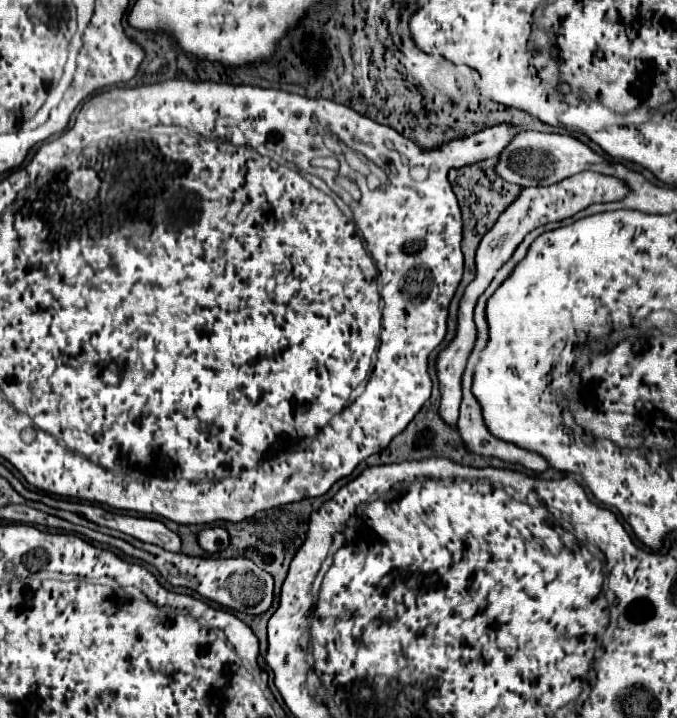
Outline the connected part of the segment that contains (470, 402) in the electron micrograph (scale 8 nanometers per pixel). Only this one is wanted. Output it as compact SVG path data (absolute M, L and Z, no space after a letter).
M529 234L523 242L521 242L521 246L515 250L515 254L513 254L513 258L495 274L495 278L493 278L493 282L489 284L489 288L485 290L485 294L477 300L477 310L475 310L475 322L477 322L477 346L473 348L473 354L469 356L469 366L465 368L465 374L463 374L463 402L461 402L461 414L459 414L459 422L457 422L457 426L459 426L459 430L461 430L461 438L463 438L463 442L473 450L473 452L477 452L477 454L483 454L483 456L495 456L495 458L501 458L501 460L505 460L505 462L517 462L517 464L523 464L525 468L529 468L529 470L533 470L533 472L543 472L549 464L547 464L547 460L541 456L541 454L537 454L537 452L531 452L531 450L525 450L525 448L521 448L521 446L517 446L517 444L513 444L513 442L505 442L505 440L501 440L501 438L497 438L497 436L493 436L491 432L489 432L489 428L487 428L487 424L485 424L485 420L483 420L483 410L481 410L481 404L477 402L477 398L473 396L473 392L471 392L471 384L473 384L473 372L475 372L475 364L477 364L477 360L479 360L479 356L481 356L481 352L483 352L483 348L487 346L487 342L489 342L489 326L487 326L487 318L485 318L485 306L487 306L487 300L493 296L493 292L501 286L501 282L505 282L507 280L507 276L513 272L513 268L527 256L527 250L529 250L529 246L533 244L533 236Z

